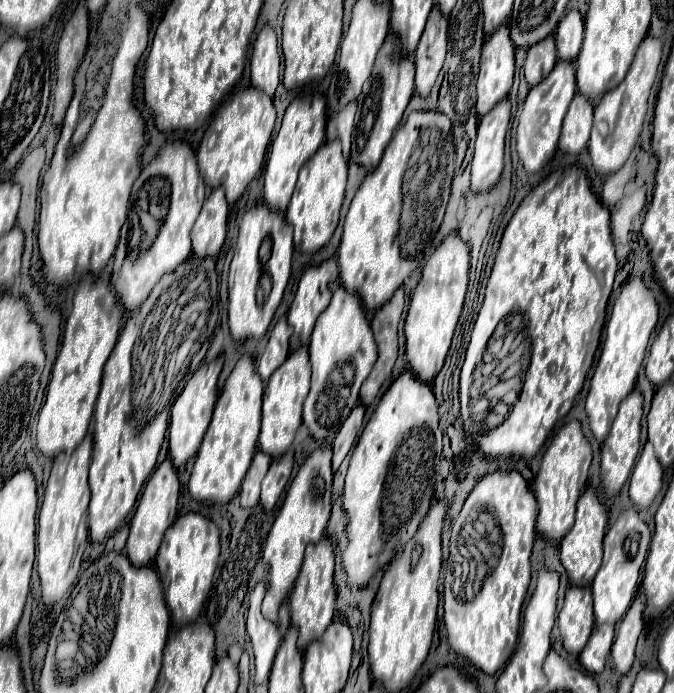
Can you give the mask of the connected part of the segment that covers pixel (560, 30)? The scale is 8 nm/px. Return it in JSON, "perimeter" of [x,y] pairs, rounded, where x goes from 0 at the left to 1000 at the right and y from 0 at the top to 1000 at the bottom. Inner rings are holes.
{"perimeter":[[[859,13],[841,16],[838,25],[829,30],[823,45],[823,62],[829,85],[850,88],[859,79],[865,62],[865,22],[859,19]]]}

